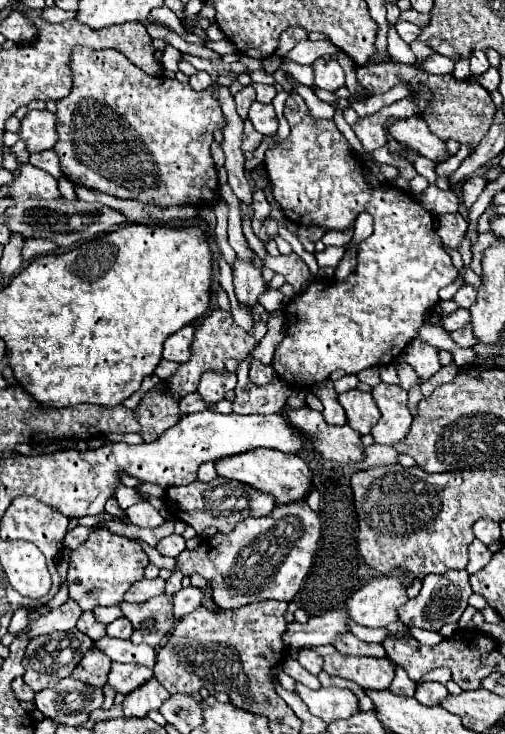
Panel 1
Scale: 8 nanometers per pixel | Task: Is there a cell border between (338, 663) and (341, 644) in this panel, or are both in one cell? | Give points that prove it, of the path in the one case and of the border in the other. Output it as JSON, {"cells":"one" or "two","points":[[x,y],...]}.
{"cells":"two","points":[[337,651],[340,652],[340,654],[345,655],[367,656],[376,658],[387,657]]}

